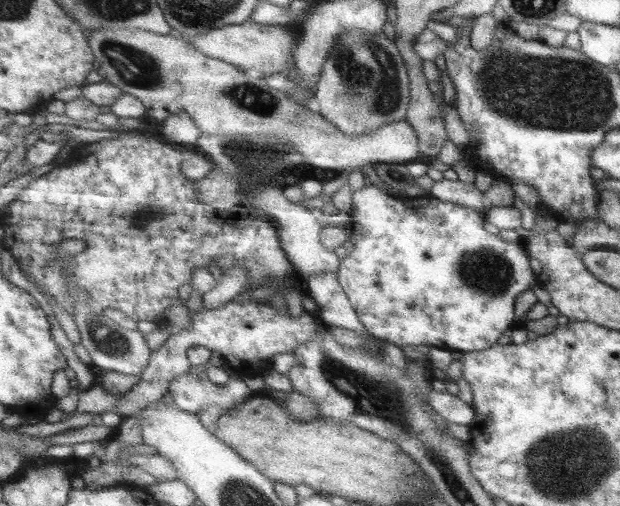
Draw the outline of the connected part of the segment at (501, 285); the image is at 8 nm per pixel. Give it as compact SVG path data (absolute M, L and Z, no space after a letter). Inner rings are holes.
M365 185L361 189L354 191L352 198L351 241L355 249L347 253L347 256L343 258L338 274L343 290L349 296L353 306L355 306L360 320L374 336L377 336L384 342L393 343L396 346L437 346L447 348L448 350L459 350L464 353L492 348L493 345L502 339L502 335L507 329L512 329L516 326L518 319L516 317L518 311L517 297L535 286L535 275L533 275L533 271L529 267L529 261L527 259L530 257L527 257L527 253L525 253L524 242L510 243L503 241L498 234L489 233L485 229L487 218L477 209L442 201L440 198L435 198L430 194L415 198L392 196L391 194L387 195L383 189L379 189L375 185Z

